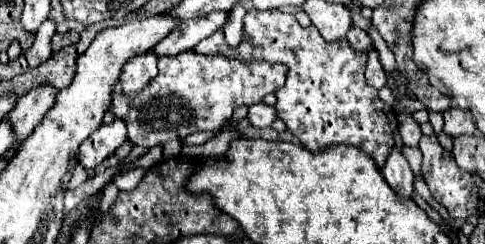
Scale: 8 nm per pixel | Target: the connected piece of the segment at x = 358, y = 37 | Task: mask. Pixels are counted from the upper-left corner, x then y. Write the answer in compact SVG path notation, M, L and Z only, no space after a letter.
M356 25L350 27L346 39L352 45L352 49L364 49L364 51L370 51L372 49L372 39L368 37L368 33L364 29L358 29Z

